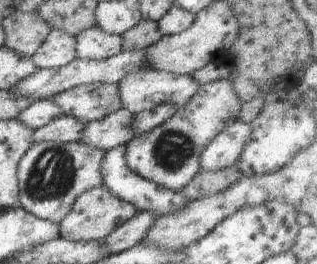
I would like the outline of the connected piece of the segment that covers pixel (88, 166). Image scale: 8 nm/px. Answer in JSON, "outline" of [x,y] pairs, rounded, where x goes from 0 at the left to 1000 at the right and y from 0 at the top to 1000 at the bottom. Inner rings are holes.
{"outline":[[[265,534],[252,538],[101,538],[69,602],[57,614],[60,773],[88,807],[129,833],[158,833],[186,848],[227,792],[240,750],[268,723],[325,701],[322,633],[334,572],[293,561]]]}

